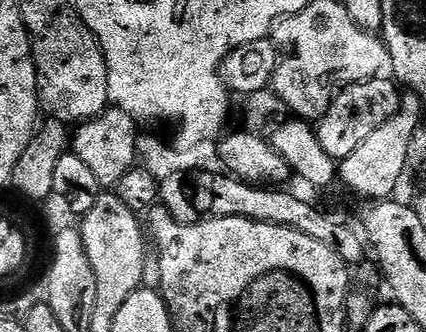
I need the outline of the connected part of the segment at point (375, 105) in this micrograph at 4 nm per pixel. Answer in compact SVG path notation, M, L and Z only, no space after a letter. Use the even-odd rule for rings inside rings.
M378 78L347 87L340 95L336 95L329 110L317 121L321 149L325 149L325 153L329 153L329 157L336 161L353 154L365 137L373 133L373 129L381 129L389 117L398 113L401 106L398 90L400 88L391 79Z

